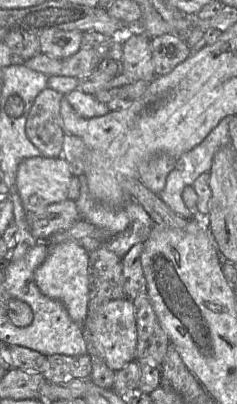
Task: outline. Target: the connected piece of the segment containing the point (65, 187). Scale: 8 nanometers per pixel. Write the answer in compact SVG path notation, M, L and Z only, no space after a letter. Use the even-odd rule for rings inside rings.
M62 156L23 160L18 166L16 186L26 213L32 217L43 213L51 204L67 200L73 176Z

